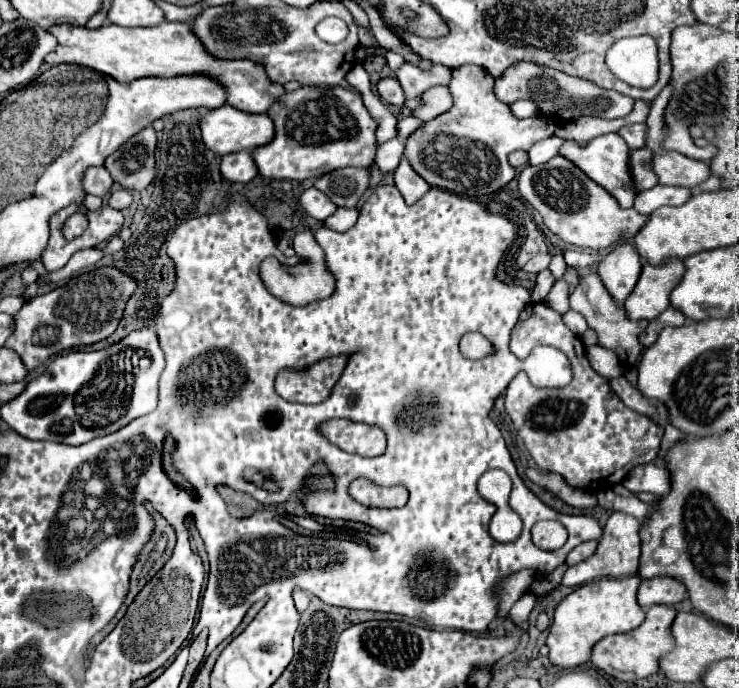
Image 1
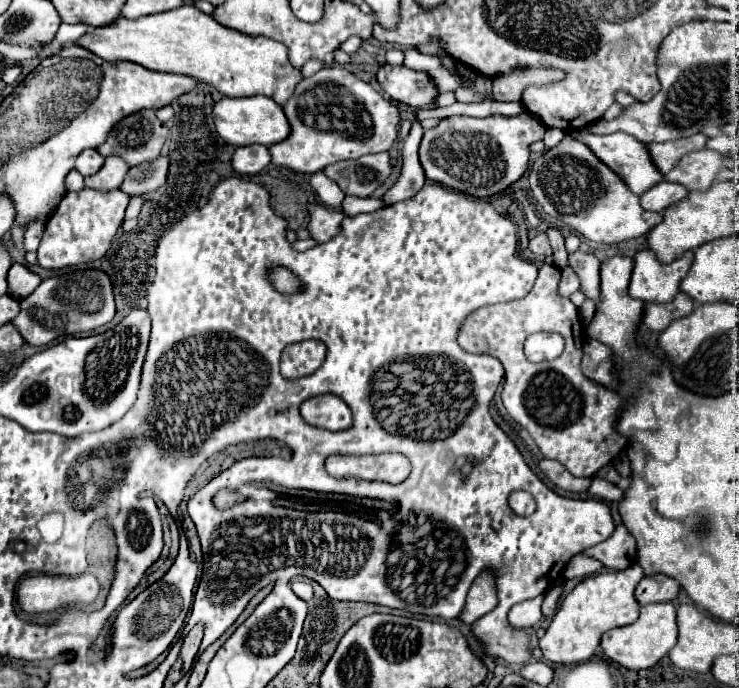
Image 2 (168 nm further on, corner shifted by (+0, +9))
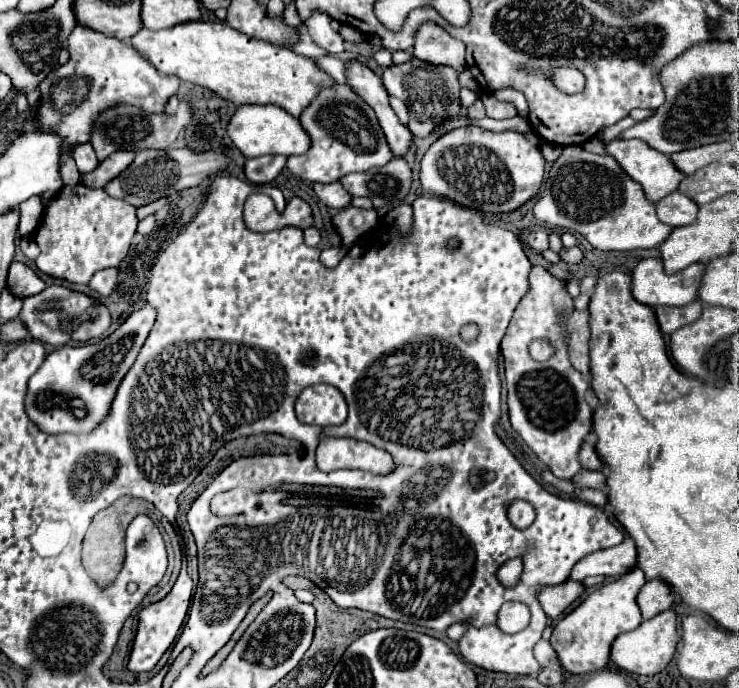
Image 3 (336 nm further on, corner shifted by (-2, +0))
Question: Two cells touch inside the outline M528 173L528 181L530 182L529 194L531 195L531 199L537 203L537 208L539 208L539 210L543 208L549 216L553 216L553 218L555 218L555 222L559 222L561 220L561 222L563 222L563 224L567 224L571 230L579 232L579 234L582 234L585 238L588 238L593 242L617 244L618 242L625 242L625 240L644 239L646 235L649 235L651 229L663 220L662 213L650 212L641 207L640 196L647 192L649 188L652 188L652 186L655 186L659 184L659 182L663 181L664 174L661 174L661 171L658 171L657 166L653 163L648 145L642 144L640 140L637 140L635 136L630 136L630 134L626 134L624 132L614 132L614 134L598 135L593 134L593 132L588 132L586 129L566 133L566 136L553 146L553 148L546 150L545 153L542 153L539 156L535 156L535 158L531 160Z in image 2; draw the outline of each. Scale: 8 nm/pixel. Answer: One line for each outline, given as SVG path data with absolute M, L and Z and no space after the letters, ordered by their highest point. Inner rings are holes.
M586 129L572 132L572 136L579 140L579 142L589 146L592 152L600 157L601 162L607 164L615 174L619 175L625 184L627 184L627 187L639 197L664 179L664 174L658 171L657 166L655 166L651 159L648 145L642 144L635 136L630 136L630 134L624 132L598 135L588 132Z
M566 133L553 148L546 150L531 160L528 171L531 199L537 203L537 208L545 210L555 222L567 224L571 230L579 232L593 242L617 244L631 239L644 239L651 229L663 220L662 213L650 212L641 207L640 197L627 187L624 180L615 174L607 164L601 162L589 146L573 138L572 133Z

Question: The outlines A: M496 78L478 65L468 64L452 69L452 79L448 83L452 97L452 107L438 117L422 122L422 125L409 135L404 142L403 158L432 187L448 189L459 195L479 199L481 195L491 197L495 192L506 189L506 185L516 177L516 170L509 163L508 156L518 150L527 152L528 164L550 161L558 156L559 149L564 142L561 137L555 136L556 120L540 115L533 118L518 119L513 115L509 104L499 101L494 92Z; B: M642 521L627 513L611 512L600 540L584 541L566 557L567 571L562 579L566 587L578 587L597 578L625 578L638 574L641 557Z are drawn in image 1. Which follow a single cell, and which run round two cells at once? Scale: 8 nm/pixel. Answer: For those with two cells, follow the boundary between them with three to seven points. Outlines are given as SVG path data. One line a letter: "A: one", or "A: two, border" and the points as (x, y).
A: two, border (553, 135), (538, 140), (527, 152)
B: two, border (598, 540), (590, 556), (568, 566)

